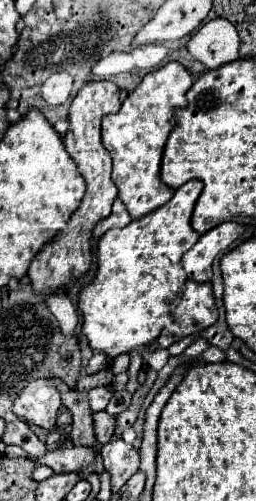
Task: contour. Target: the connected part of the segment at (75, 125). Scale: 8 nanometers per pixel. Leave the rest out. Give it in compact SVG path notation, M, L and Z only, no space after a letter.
M89 81L85 83L79 93L75 95L69 107L69 131L63 137L67 153L77 163L87 191L81 201L81 207L69 219L69 225L57 233L31 261L29 265L29 279L37 293L51 293L55 289L63 289L67 283L75 281L83 273L87 273L91 265L91 245L89 237L99 219L105 219L111 213L111 205L117 197L117 187L111 181L111 157L101 143L101 119L109 113L115 113L121 107L119 101L119 87L111 81Z

